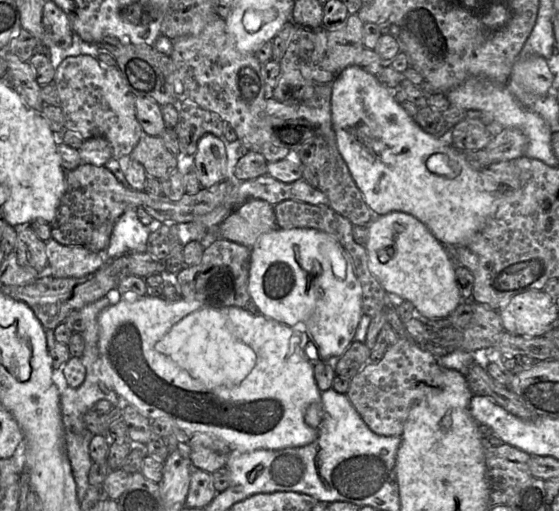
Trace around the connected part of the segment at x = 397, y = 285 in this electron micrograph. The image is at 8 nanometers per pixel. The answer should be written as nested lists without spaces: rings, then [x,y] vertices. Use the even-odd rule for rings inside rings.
[[[390,212],[373,218],[365,248],[369,270],[388,295],[411,302],[423,316],[448,318],[463,301],[445,246],[414,216]]]

